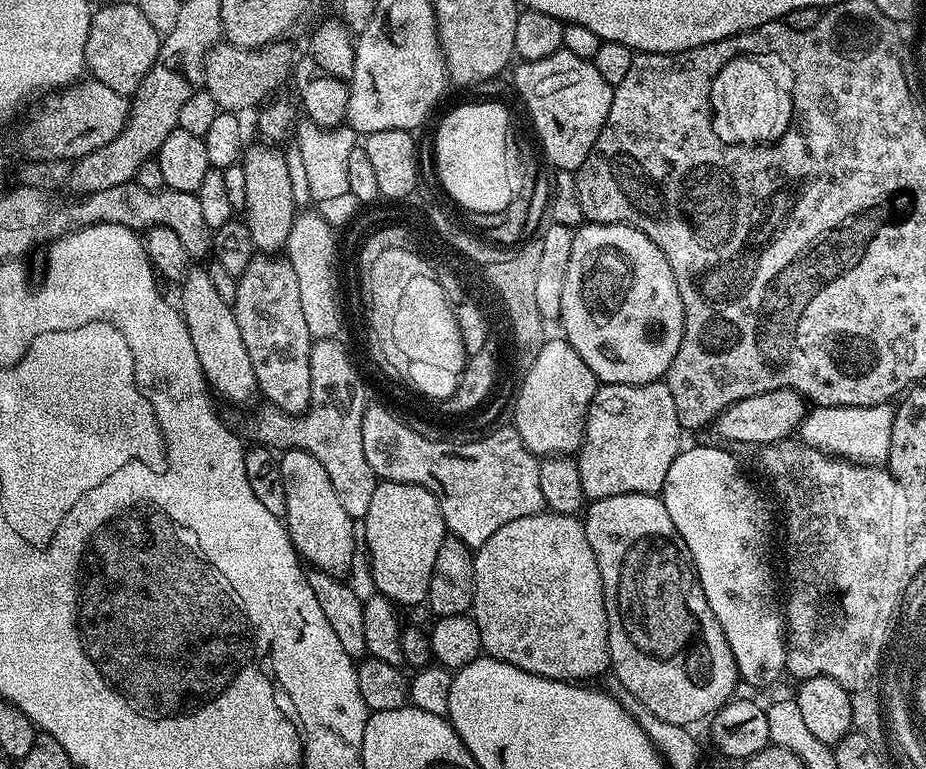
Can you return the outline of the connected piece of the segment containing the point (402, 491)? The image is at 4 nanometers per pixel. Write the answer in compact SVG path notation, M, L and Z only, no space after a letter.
M393 480L377 483L370 510L362 521L362 540L368 543L368 564L376 587L373 589L396 606L423 605L428 598L434 558L438 558L438 546L442 546L445 535L444 515L433 492Z

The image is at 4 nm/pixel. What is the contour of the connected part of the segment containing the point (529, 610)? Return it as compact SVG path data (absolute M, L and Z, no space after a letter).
M545 510L534 516L518 518L514 522L506 522L502 530L494 530L490 538L481 548L474 552L474 598L470 615L478 626L480 647L493 660L501 660L510 666L518 666L530 674L545 676L551 680L566 680L569 682L592 682L595 676L600 676L609 671L612 659L608 653L608 615L604 601L604 587L602 574L598 570L598 562L594 558L594 550L590 550L590 542L584 533L583 523L575 515L564 515Z

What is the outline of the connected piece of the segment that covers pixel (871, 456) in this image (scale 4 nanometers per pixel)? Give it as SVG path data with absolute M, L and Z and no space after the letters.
M891 403L875 404L865 408L822 408L813 407L804 417L798 429L801 441L860 462L884 462L890 450L890 430L892 429Z

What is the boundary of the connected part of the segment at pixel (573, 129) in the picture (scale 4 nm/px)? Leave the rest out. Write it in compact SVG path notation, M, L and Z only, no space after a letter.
M563 50L550 54L550 58L517 63L515 68L515 91L528 99L536 116L534 136L540 139L553 169L575 173L582 162L586 162L610 114L613 85L608 84L602 74L598 74L591 60L583 60L578 58L578 54Z

